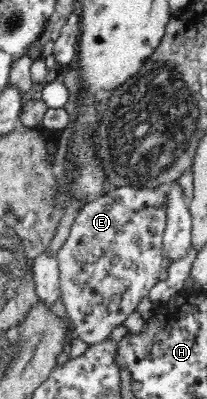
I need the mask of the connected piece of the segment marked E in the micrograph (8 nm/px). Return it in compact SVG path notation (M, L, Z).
M118 187L108 189L97 200L84 203L75 217L67 240L57 253L61 299L74 324L77 337L88 344L106 340L133 313L144 295L156 285L163 260L163 233L166 225L166 194L159 189Z

